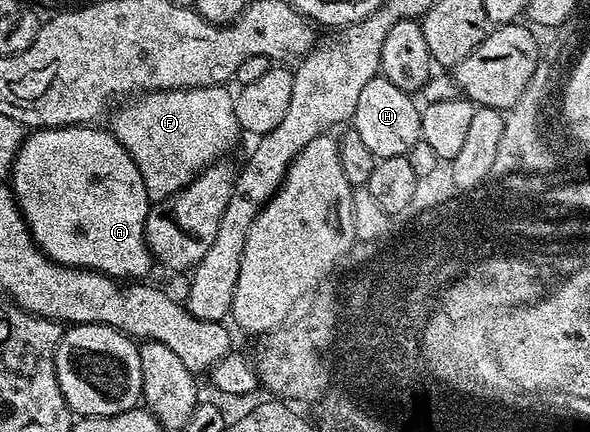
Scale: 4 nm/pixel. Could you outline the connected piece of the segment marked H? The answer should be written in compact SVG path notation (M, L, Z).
M380 74L374 76L361 90L350 123L355 124L353 132L365 142L373 156L384 160L407 155L421 138L420 111L420 105L412 93L393 86L393 82L389 82Z

